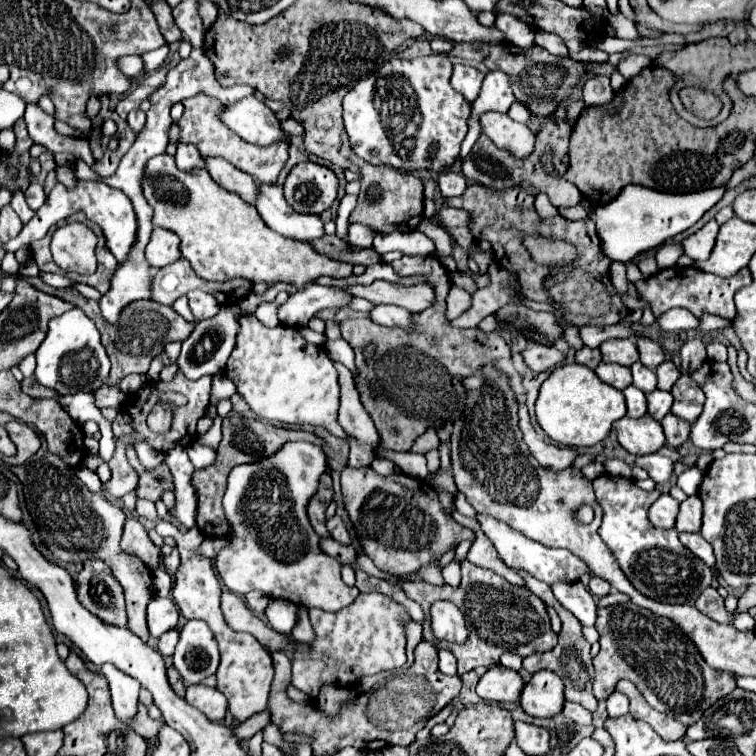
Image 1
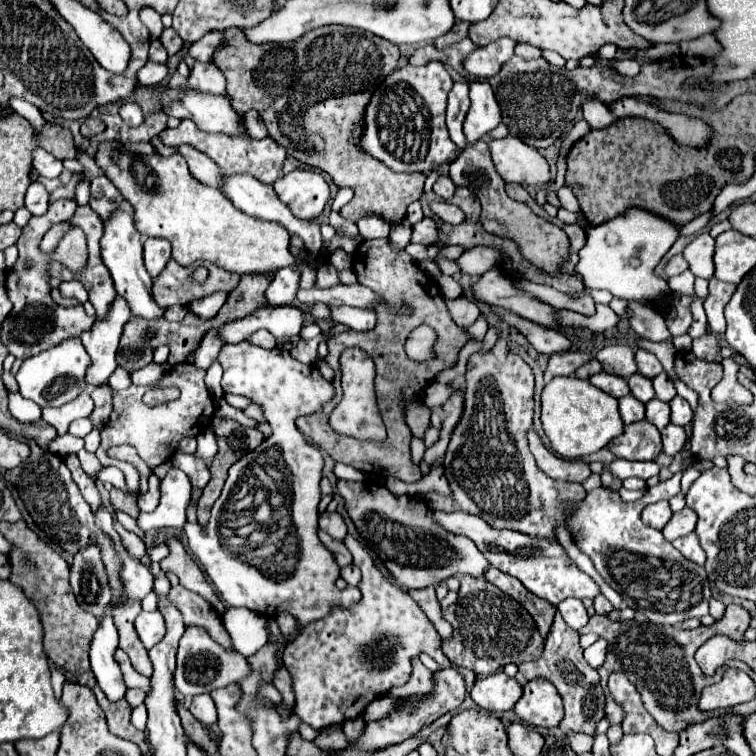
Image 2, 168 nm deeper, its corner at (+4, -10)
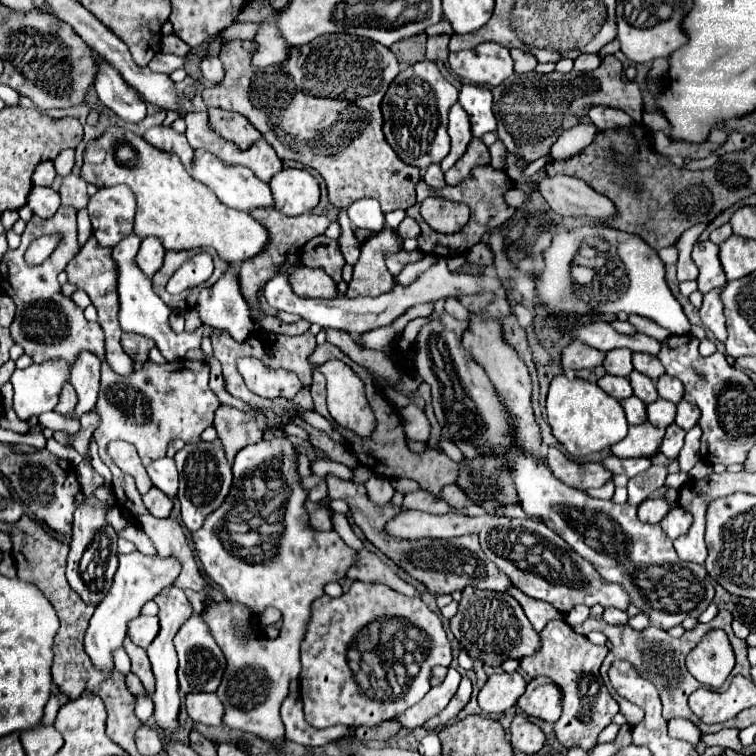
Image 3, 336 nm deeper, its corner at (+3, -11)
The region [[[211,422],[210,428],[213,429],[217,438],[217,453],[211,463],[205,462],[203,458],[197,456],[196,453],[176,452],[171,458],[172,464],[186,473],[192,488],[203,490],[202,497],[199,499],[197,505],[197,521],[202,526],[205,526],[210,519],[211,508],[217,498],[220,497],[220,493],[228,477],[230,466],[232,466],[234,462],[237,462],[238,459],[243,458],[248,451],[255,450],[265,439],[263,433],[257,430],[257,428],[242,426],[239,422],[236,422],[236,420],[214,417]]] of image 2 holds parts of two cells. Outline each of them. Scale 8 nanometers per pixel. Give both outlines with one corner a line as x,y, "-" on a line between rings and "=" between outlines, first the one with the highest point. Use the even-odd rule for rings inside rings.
214,417
211,422
210,428
213,429
217,438
217,453
211,463
209,463
211,482
209,482
206,489
203,490
201,495
202,497
199,499
197,505
197,521
202,526
205,526
210,519
211,508
217,498
220,497
220,493
222,492
223,486
228,477
228,470
230,469
230,466
232,466
234,462
237,462
238,459
243,458
248,451
255,450
255,448
265,439
263,433
260,432
260,430
257,430
257,428
242,426
239,422
236,422
236,420
=
176,452
172,456
171,462
176,468
186,473
193,489
204,490
211,482
209,463
197,456
196,453

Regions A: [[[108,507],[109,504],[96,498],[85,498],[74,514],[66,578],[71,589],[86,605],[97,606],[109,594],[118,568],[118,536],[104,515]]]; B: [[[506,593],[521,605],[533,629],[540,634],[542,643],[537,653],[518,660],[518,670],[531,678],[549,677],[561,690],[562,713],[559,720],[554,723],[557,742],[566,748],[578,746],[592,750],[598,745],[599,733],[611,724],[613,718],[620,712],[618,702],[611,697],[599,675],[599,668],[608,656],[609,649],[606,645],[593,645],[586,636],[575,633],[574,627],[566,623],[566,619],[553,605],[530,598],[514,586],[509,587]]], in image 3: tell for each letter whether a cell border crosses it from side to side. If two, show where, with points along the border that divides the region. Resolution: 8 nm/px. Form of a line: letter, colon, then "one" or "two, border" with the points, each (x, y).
A: one
B: two, border (562, 617), (550, 620), (540, 633)

